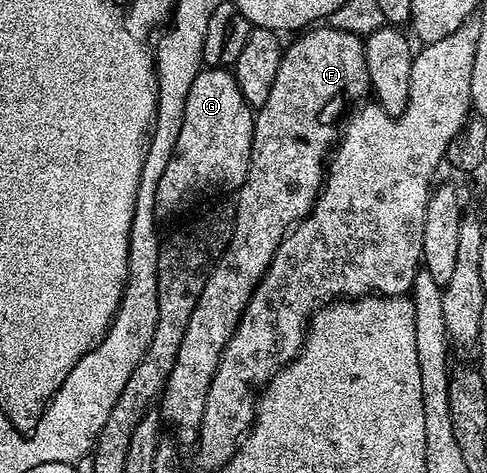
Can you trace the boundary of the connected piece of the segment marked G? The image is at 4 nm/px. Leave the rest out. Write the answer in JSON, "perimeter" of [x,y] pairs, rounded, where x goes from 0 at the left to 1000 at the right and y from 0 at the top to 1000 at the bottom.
{"perimeter":[[[413,142],[411,154],[390,180],[390,199],[382,199],[382,241],[374,247],[374,275],[366,283],[366,302],[357,307],[357,326],[349,326],[349,342],[341,342],[341,359],[324,383],[322,450],[361,448],[400,414],[435,406],[441,397],[491,402],[501,391],[513,351],[524,264],[522,233],[509,222],[505,207],[497,207],[497,190],[483,159],[466,142]]]}

